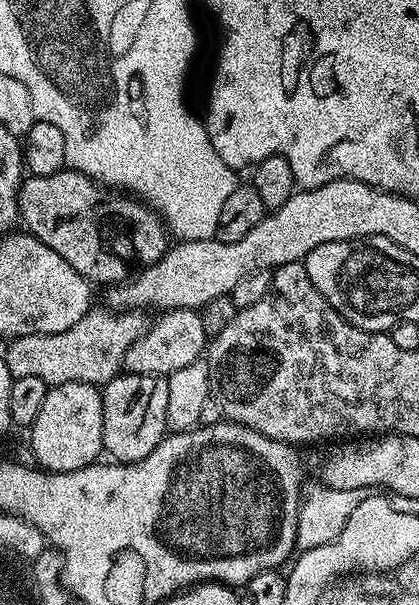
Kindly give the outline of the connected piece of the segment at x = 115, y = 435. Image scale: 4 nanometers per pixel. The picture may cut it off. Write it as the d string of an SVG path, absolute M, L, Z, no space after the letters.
M120 372L101 389L103 403L103 449L117 463L147 459L167 436L167 380L155 375Z

